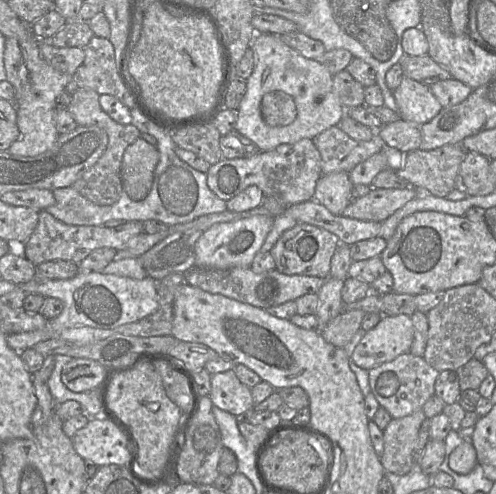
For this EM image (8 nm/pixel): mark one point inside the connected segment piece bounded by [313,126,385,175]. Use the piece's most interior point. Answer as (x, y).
(339, 152)

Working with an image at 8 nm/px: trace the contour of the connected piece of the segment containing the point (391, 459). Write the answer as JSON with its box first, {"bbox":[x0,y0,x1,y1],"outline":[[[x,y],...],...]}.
{"bbox":[380,409,426,475],"outline":[[[422,409],[403,418],[392,419],[383,430],[384,450],[380,462],[387,473],[406,475],[413,467],[413,452],[421,424],[426,419]]]}

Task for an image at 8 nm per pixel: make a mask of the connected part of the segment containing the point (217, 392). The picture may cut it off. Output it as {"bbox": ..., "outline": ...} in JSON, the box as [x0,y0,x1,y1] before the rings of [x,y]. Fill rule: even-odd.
{"bbox":[208,369,255,417],"outline":[[[233,369],[211,375],[208,396],[219,409],[236,417],[246,416],[255,406],[251,388],[238,379]]]}

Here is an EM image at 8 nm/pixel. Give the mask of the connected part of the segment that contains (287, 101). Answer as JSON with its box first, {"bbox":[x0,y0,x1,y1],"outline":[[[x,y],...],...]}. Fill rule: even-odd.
{"bbox":[261,90,296,126],"outline":[[[280,90],[267,92],[261,100],[261,114],[269,126],[287,126],[296,118],[293,98]]]}

